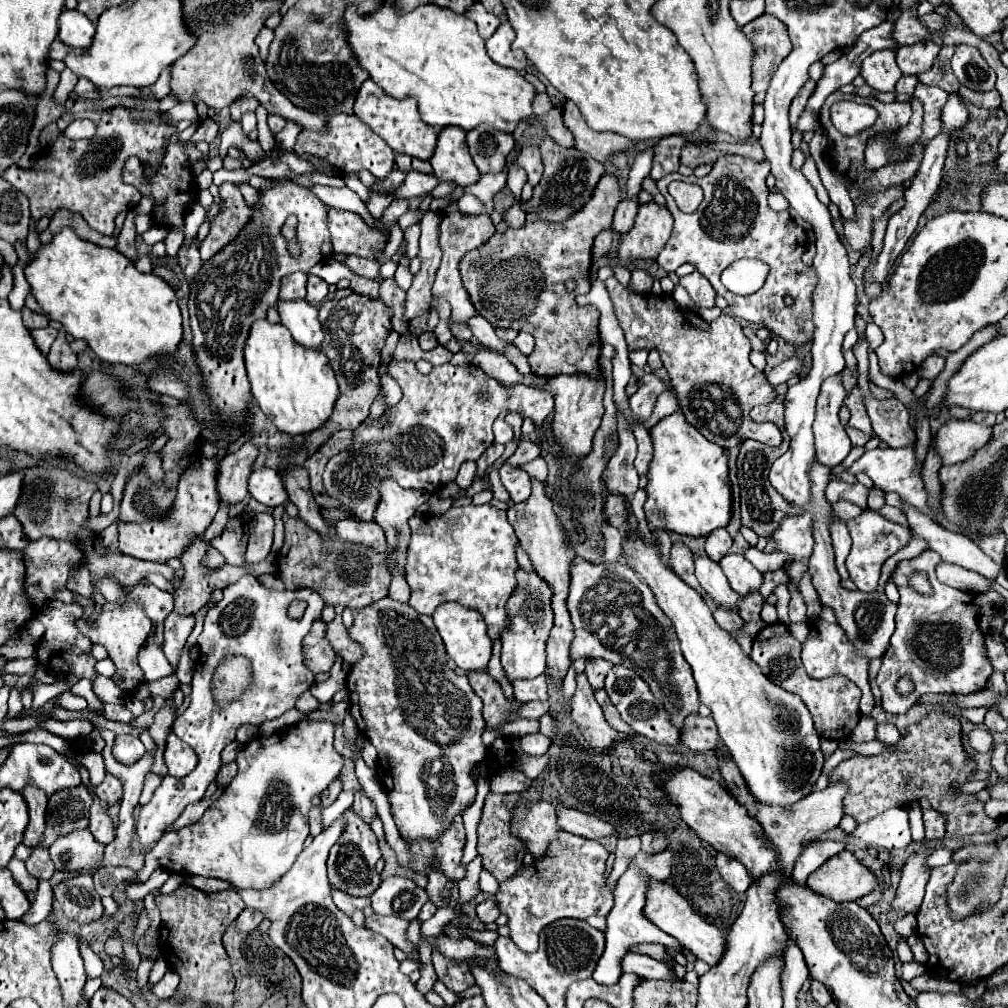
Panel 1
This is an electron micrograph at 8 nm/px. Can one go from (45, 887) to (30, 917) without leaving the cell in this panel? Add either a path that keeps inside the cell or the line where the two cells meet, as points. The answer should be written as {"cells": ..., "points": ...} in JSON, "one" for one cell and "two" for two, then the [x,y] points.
{"cells":"one","points":[[41,906]]}

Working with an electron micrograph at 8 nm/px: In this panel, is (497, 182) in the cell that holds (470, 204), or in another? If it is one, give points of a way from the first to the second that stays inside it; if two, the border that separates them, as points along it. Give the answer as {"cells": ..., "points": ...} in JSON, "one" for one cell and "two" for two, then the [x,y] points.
{"cells":"two","points":[[464,192],[473,194],[474,196],[476,196],[476,198],[479,198],[481,201],[483,201],[483,203],[485,203],[486,206]]}

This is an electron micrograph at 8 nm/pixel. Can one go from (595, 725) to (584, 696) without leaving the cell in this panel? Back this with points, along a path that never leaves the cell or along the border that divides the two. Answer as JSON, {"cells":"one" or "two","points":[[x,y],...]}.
{"cells":"one","points":[[589,711]]}

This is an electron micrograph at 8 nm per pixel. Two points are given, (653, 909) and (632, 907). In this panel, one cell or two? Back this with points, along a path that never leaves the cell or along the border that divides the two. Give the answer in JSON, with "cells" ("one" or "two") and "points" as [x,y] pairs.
{"cells":"two","points":[[668,880],[655,881],[645,877],[643,913],[662,932],[673,936],[681,944],[681,947]]}

